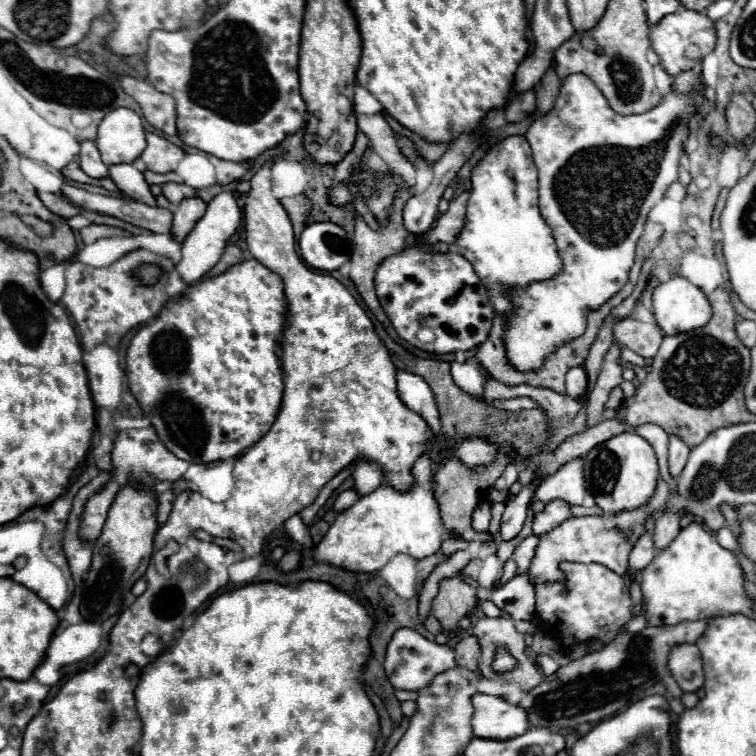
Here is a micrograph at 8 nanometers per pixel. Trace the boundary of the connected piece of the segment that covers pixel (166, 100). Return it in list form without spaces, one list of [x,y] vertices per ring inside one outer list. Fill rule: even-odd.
[[[122,75],[118,77],[120,87],[142,107],[144,119],[166,135],[176,135],[176,103],[172,95],[156,91],[148,81]]]

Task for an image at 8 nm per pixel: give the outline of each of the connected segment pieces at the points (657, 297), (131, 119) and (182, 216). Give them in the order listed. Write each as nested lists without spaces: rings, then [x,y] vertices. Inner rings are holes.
[[[672,275],[652,293],[652,309],[666,335],[678,335],[706,325],[712,307],[706,295],[680,275]]]
[[[114,109],[98,125],[98,151],[106,165],[132,163],[146,145],[142,119],[132,109]]]
[[[190,197],[184,199],[176,209],[174,209],[174,219],[170,227],[170,235],[174,237],[176,243],[182,243],[186,235],[192,231],[196,221],[204,215],[206,203],[200,197]]]

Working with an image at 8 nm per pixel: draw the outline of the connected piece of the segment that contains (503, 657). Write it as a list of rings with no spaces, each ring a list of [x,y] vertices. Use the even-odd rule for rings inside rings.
[[[498,651],[492,665],[494,665],[494,669],[498,673],[502,673],[502,671],[508,671],[508,669],[514,669],[516,667],[516,661],[514,661],[514,657],[508,651]]]

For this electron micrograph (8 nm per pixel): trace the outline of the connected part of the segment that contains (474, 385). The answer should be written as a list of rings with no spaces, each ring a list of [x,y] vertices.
[[[452,363],[452,377],[456,385],[476,399],[484,399],[484,375],[474,363]]]

